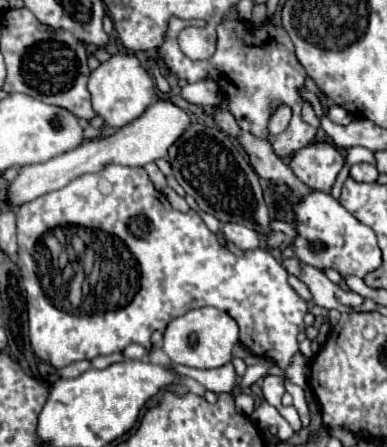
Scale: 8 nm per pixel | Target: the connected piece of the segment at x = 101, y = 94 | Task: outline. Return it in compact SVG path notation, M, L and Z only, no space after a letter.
M116 53L108 61L100 63L88 79L88 91L92 93L94 111L106 121L108 127L124 127L126 123L138 119L138 115L142 115L142 111L146 111L156 97L154 81L134 53Z

